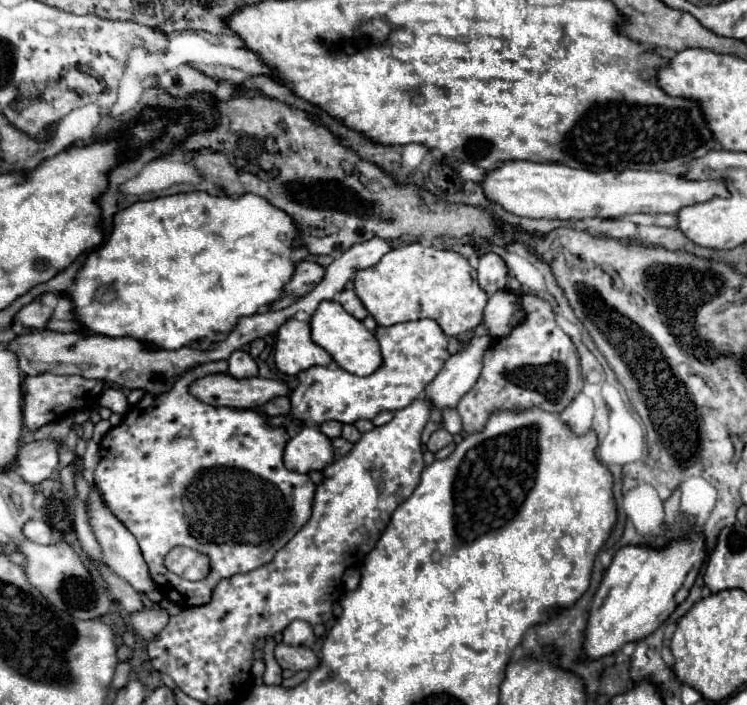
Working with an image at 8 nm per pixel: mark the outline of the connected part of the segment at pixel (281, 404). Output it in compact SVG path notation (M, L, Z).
M278 396L278 398L272 398L268 400L264 406L262 406L262 412L266 416L276 416L276 414L288 414L290 410L290 398L288 396Z

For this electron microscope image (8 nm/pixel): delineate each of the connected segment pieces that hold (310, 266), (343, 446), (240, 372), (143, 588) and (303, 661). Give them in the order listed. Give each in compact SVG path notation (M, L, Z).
M298 262L296 264L296 274L294 278L286 284L286 294L294 294L294 296L304 296L308 294L324 276L324 266L318 262Z
M334 438L332 440L332 446L334 446L334 452L336 452L336 458L344 458L352 448L354 448L354 444L352 442L348 442L346 438Z
M236 350L230 358L228 358L228 364L230 364L230 374L234 378L252 378L258 374L258 364L256 360L244 352L244 350Z
M92 488L92 494L90 494L90 502L88 502L88 516L90 516L90 526L96 534L96 540L98 544L102 546L102 552L104 552L104 562L108 564L108 568L112 572L116 572L120 578L124 578L130 586L134 586L134 590L138 592L150 592L150 590L156 590L156 584L150 576L150 570L146 566L146 560L142 556L142 550L136 542L136 538L126 530L126 526L122 526L122 522L118 522L118 518L114 518L110 514L110 510L106 508L106 504L102 502L100 494L96 488Z
M276 644L274 650L274 658L280 664L280 668L288 668L288 670L312 670L314 666L318 666L318 656L306 648L306 646L290 646L290 644Z

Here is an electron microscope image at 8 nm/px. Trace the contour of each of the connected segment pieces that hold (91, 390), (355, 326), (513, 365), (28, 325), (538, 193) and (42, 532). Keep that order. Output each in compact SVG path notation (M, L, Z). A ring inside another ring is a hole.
M38 374L24 378L24 424L28 430L38 430L48 422L56 422L66 416L64 412L72 408L90 408L98 402L104 390L102 380L88 380L82 376L58 376L58 374Z
M322 302L310 320L310 328L312 340L322 346L332 356L332 360L336 360L336 364L346 372L356 376L370 376L382 366L382 352L376 336L362 324L362 320L346 314L346 310L342 310L338 302Z
M522 294L520 304L526 310L526 318L506 338L496 340L486 350L478 382L468 394L464 394L456 408L468 434L482 432L488 418L500 410L520 412L542 408L558 414L582 390L582 372L576 346L556 324L552 306L530 294Z
M42 294L34 302L24 306L18 312L16 320L26 330L44 330L50 316L54 314L54 308L56 308L56 296L54 294Z
M504 162L498 170L488 172L482 182L484 194L504 206L504 210L522 218L616 218L636 212L678 212L686 206L708 202L716 196L728 198L728 186L722 178L690 180L682 174L652 172L652 170L624 170L624 172L592 172L578 170L564 164L534 164L534 162Z
M42 520L26 522L24 536L36 544L52 544L52 528Z

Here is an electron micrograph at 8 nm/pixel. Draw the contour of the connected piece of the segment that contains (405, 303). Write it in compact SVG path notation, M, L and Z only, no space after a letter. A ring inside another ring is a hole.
M420 242L394 248L382 260L354 276L354 290L366 310L380 326L430 318L436 320L446 336L460 336L482 322L488 294L480 288L476 270L468 258L452 250L424 246Z

